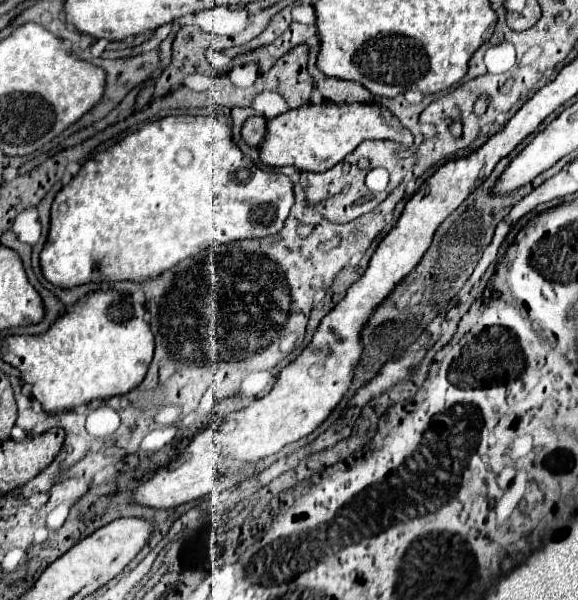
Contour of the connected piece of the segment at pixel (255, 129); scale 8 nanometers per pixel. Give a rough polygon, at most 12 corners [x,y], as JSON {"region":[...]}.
{"region":[[251,116],[243,122],[241,138],[259,146],[267,120]]}

